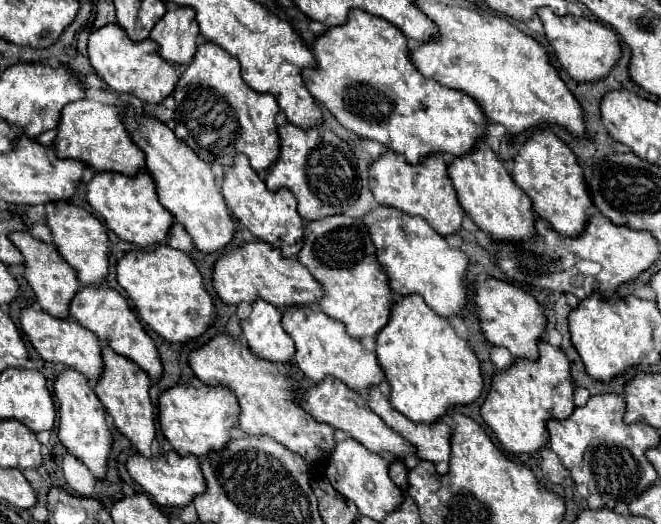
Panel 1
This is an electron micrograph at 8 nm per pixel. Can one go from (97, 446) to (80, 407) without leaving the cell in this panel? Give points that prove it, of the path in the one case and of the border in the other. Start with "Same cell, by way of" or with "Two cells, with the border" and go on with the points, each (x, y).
Same cell, by way of (102, 432)

